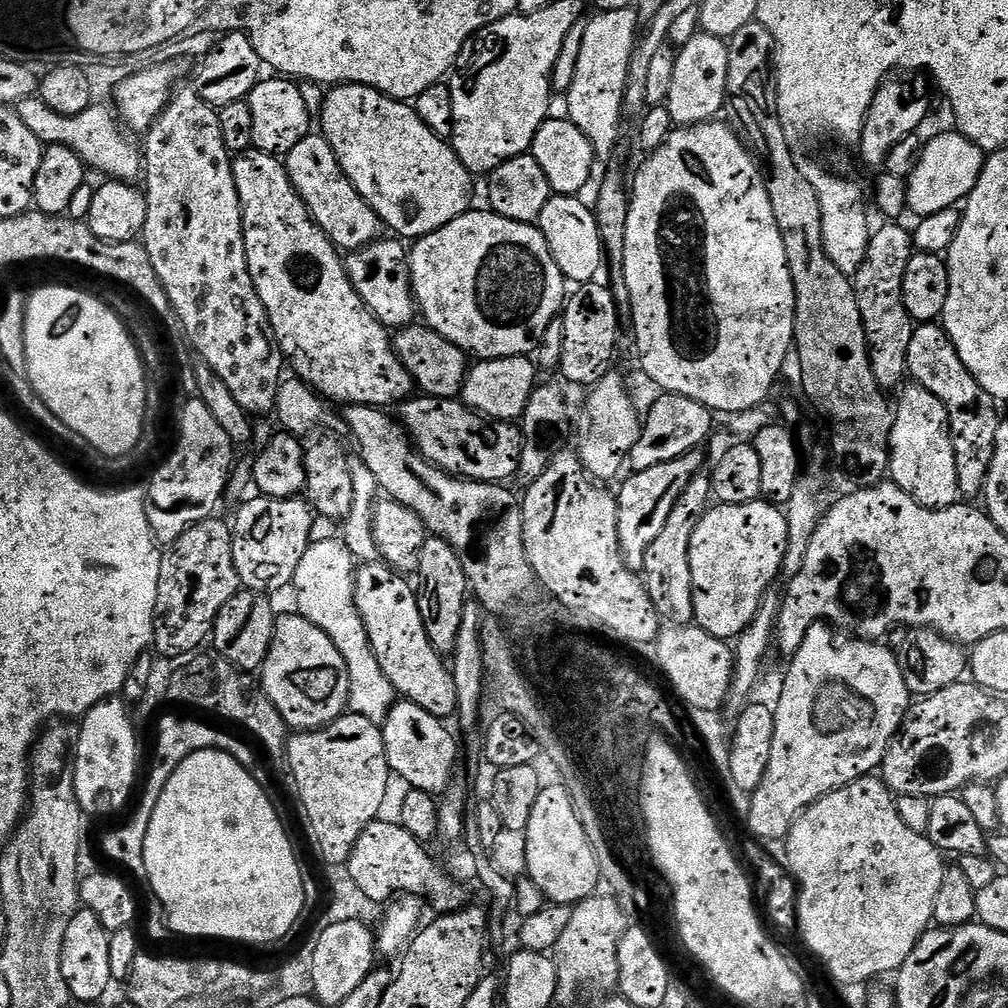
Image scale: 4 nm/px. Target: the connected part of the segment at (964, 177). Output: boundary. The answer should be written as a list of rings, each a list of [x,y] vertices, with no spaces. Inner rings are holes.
[[[955,130],[942,132],[926,140],[917,165],[906,178],[907,209],[919,218],[959,205],[977,185],[985,159],[986,153],[976,143]]]

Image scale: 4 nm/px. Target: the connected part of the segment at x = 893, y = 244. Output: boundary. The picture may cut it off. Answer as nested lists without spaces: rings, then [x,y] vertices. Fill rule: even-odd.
[[[900,222],[884,223],[888,224],[869,235],[866,258],[862,258],[862,266],[856,271],[854,283],[874,378],[881,388],[891,390],[899,389],[905,383],[908,371],[908,351],[914,321],[902,298],[902,278],[906,278],[906,266],[914,254],[914,245],[912,232],[904,229]]]

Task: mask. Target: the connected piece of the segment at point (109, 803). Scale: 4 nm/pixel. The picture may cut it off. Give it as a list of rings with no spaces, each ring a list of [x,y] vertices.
[[[123,699],[103,700],[79,721],[74,745],[76,797],[89,817],[108,816],[132,796],[140,748],[136,745],[136,728],[128,710],[129,705]]]

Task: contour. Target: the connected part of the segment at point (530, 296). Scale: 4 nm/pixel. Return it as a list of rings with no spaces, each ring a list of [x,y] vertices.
[[[469,210],[462,213],[458,218],[454,218],[454,222],[419,237],[413,243],[416,245],[411,245],[408,261],[410,262],[410,274],[412,275],[412,289],[416,295],[416,307],[427,327],[434,329],[438,334],[442,334],[442,338],[446,338],[454,346],[458,346],[465,354],[471,354],[473,357],[476,355],[476,358],[480,360],[497,360],[507,356],[528,356],[539,349],[540,341],[543,340],[550,322],[554,322],[561,315],[566,301],[564,275],[562,270],[558,270],[558,262],[554,262],[554,254],[550,254],[550,246],[546,246],[546,238],[540,233],[540,229],[536,224],[514,222],[510,218],[502,218],[491,210],[476,211]]]

